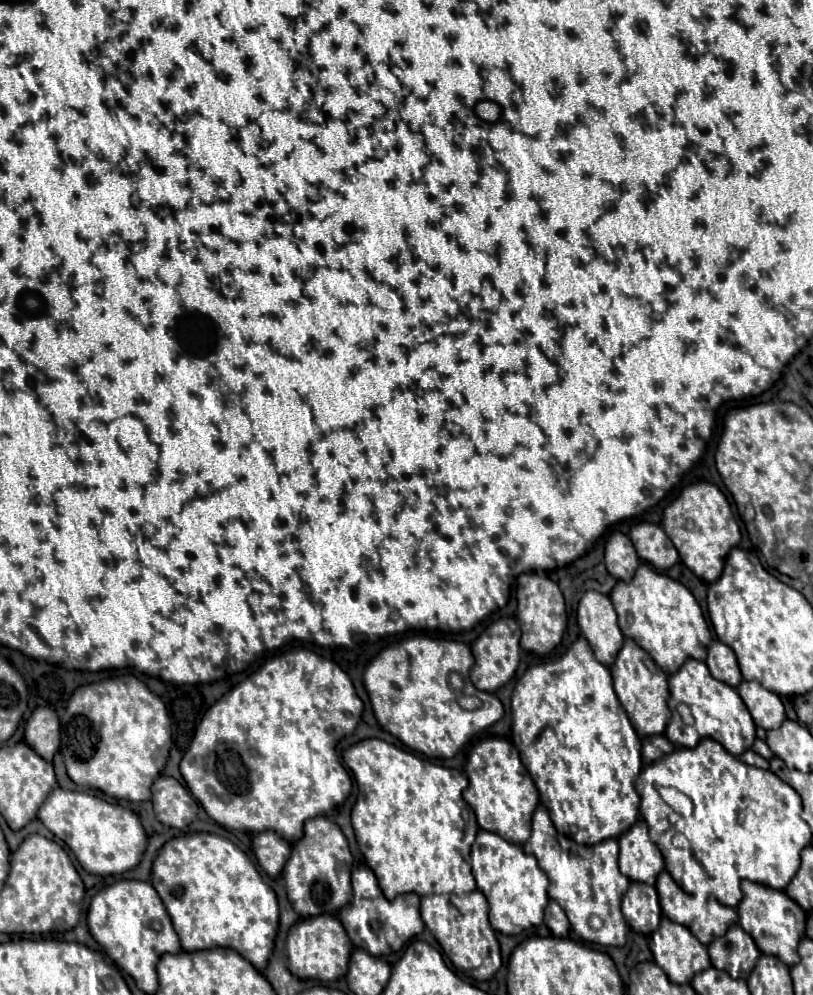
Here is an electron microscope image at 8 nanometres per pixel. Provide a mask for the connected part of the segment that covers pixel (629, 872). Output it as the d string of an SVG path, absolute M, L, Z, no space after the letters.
M638 820L620 838L620 872L634 882L654 884L660 870L664 870L664 858L658 846L648 836L648 824Z

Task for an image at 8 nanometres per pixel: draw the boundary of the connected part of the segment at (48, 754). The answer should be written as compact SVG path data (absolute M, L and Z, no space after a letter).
M36 708L26 722L24 742L44 760L52 762L60 746L60 720L52 708Z

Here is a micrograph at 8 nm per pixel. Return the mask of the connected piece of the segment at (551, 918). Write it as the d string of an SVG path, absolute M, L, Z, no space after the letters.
M550 900L550 902L548 902L548 906L546 906L546 910L544 910L544 922L546 922L546 926L552 930L554 936L566 938L568 932L570 932L570 922L568 922L564 910L560 908L560 904L558 904L556 900Z

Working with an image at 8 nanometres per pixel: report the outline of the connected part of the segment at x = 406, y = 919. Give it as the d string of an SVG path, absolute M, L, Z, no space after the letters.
M360 864L352 870L352 888L354 888L354 898L348 906L344 906L338 912L338 918L340 922L344 922L344 928L348 930L348 936L354 942L354 946L364 946L370 954L376 956L392 954L398 952L404 944L408 944L406 940L424 930L424 922L420 918L418 894L400 894L398 900L394 902L386 900L374 872L366 864Z

